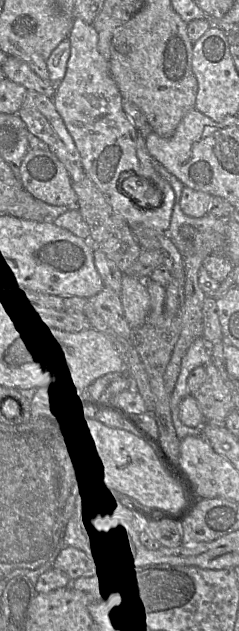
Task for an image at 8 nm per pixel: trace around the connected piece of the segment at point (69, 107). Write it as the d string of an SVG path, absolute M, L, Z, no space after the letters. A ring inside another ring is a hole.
M75 17L68 39L71 50L66 74L59 83L54 83L56 93L53 101L76 144L86 175L124 217L130 229L133 226L145 226L167 233L175 205L174 190L152 167L144 167L137 157L138 131L123 110L123 97L110 73L109 61L98 50L97 31L93 25ZM123 172L133 172L156 185L163 193L162 204L158 208L138 210L137 205L145 208L140 199L120 189L119 178Z

